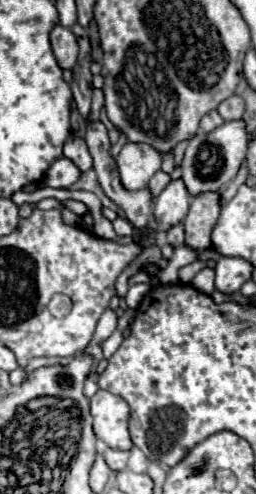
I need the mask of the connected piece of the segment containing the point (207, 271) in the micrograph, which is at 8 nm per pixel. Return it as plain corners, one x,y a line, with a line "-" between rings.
203,268
201,272
195,274
191,286
203,294
211,294
215,290
215,272
211,268

